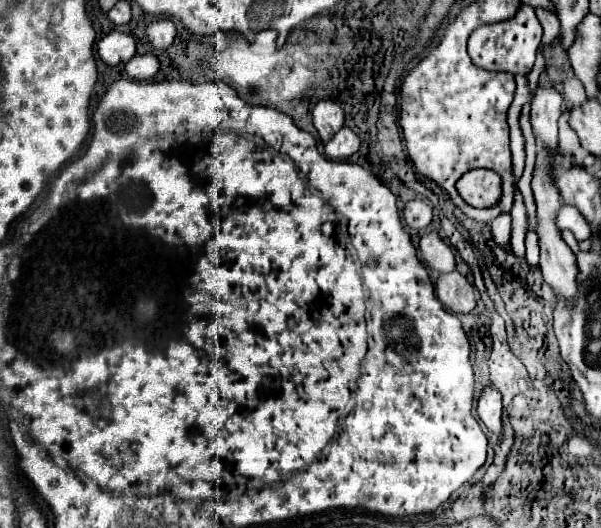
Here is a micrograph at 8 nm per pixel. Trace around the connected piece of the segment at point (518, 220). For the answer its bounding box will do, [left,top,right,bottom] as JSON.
[511,197,527,259]

